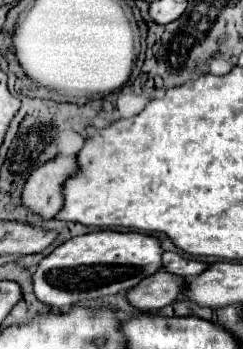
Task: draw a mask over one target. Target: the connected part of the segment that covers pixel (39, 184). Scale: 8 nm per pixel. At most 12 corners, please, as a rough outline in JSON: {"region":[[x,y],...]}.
{"region":[[56,156],[24,184],[22,206],[42,220],[62,208],[76,156]]}

